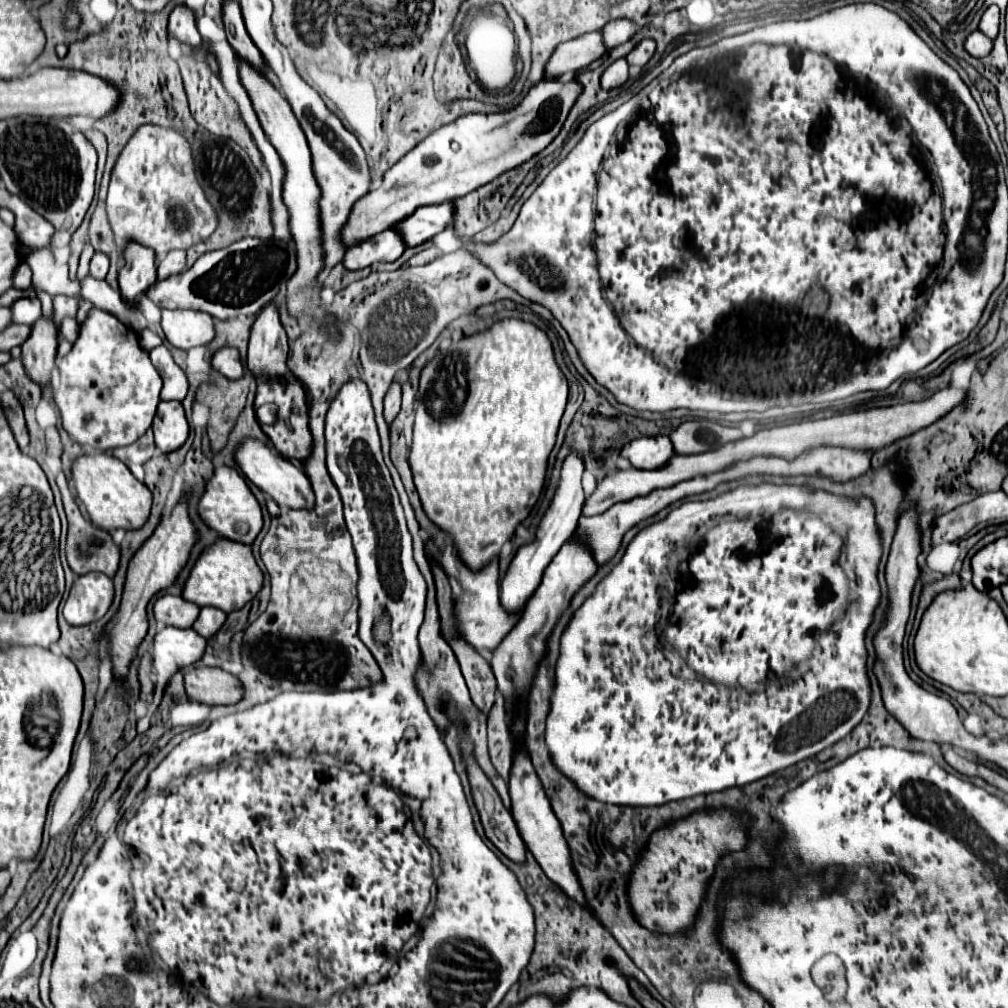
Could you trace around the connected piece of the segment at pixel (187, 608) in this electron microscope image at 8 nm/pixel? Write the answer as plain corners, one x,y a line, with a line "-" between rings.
162,595
154,603
154,617
158,627
192,627
200,613
200,607
182,599
180,595

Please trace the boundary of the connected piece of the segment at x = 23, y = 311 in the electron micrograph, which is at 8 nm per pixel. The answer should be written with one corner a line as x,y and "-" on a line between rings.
34,297
34,299
18,299
14,305
12,305
12,323
26,323
26,325
32,325
38,317
42,315
42,309
40,309
40,301

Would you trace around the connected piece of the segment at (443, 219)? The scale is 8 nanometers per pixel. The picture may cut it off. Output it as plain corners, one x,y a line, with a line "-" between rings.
440,203
440,205
428,205
422,209
416,209
414,215
406,217
406,221
398,223
398,229
406,233
406,245
416,247
446,227
452,225
454,221
454,205
452,203

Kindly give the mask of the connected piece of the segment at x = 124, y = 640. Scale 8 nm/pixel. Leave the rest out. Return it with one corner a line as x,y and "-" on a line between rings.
180,501
174,507
172,515
156,527
156,531
148,539
148,543
142,545
142,549
134,555
134,561
130,563
130,569
128,569
128,579
126,579
120,611
108,623
112,667
114,667
114,673
118,677
126,677
128,663
136,655
136,649
138,649
140,641
144,639
144,635
148,631
148,621
146,621
148,601
152,599
152,595
156,595
158,591
162,591
162,589
166,589
174,583
176,575
186,565
186,559
190,555
190,549
192,549
194,541
196,541
196,529
194,529
194,525
188,517
188,509
186,509
184,501

